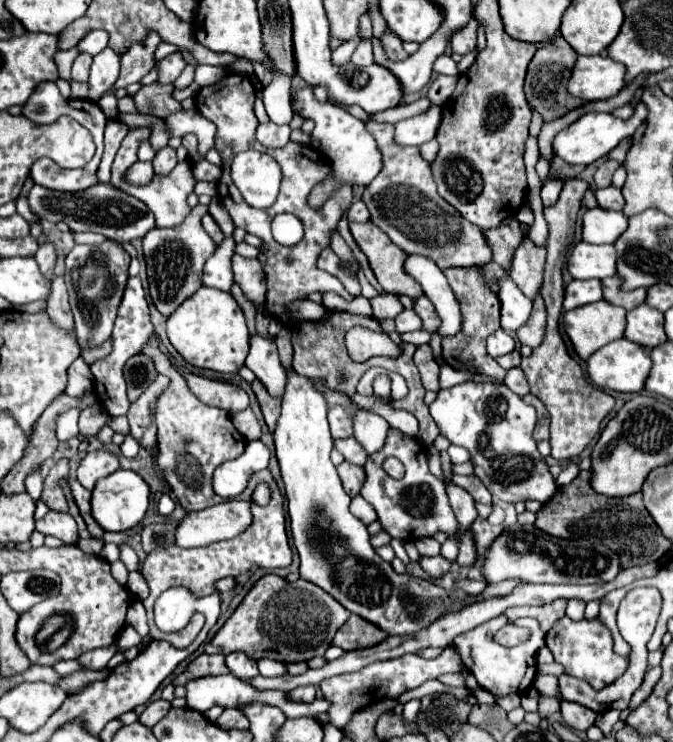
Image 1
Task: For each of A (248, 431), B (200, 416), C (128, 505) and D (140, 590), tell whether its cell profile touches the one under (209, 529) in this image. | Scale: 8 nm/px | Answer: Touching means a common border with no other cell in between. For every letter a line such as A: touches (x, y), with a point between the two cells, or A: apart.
A: apart
B: touches (206, 507)
C: apart
D: apart

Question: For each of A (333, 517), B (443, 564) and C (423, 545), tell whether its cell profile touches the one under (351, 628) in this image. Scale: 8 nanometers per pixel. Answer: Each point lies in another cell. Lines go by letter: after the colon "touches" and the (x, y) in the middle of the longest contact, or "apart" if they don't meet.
A: touches (370, 623)
B: apart
C: apart

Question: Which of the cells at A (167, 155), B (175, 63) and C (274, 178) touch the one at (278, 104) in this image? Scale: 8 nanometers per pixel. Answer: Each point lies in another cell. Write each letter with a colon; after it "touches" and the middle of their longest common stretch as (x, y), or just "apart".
A: apart
B: apart
C: apart

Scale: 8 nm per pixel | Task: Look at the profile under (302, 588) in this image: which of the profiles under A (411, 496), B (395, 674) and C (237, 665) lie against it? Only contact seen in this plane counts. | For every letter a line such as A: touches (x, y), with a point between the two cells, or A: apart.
A: apart
B: apart
C: touches (244, 654)

